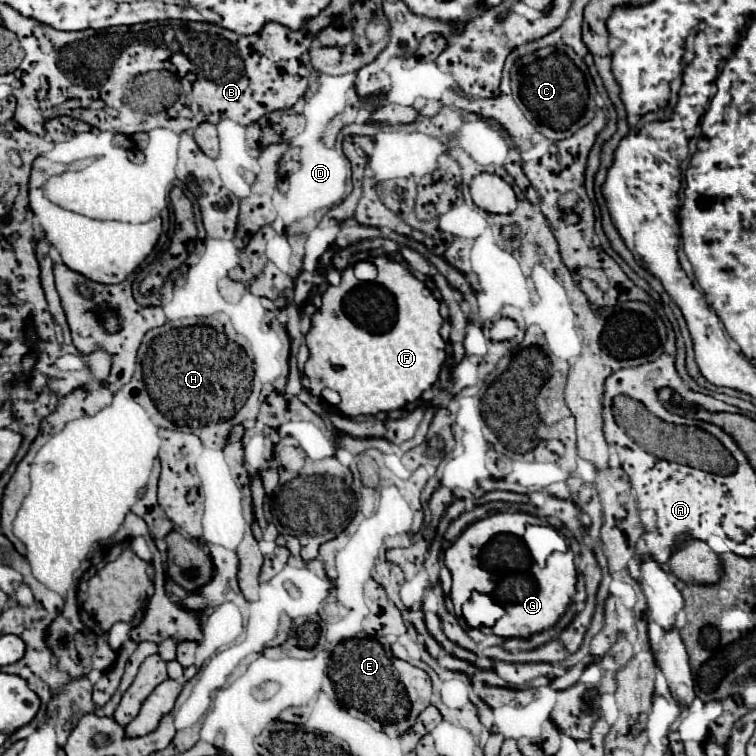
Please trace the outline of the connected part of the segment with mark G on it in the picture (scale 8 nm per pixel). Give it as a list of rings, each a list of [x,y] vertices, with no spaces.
[[[504,512],[476,520],[444,554],[444,564],[452,574],[450,598],[458,616],[460,606],[474,590],[492,594],[506,608],[506,614],[492,628],[482,628],[482,632],[492,632],[504,638],[530,638],[532,634],[552,628],[576,594],[578,572],[572,550],[550,554],[546,566],[538,566],[530,558],[522,540],[526,524],[540,524],[540,518],[526,512]]]

